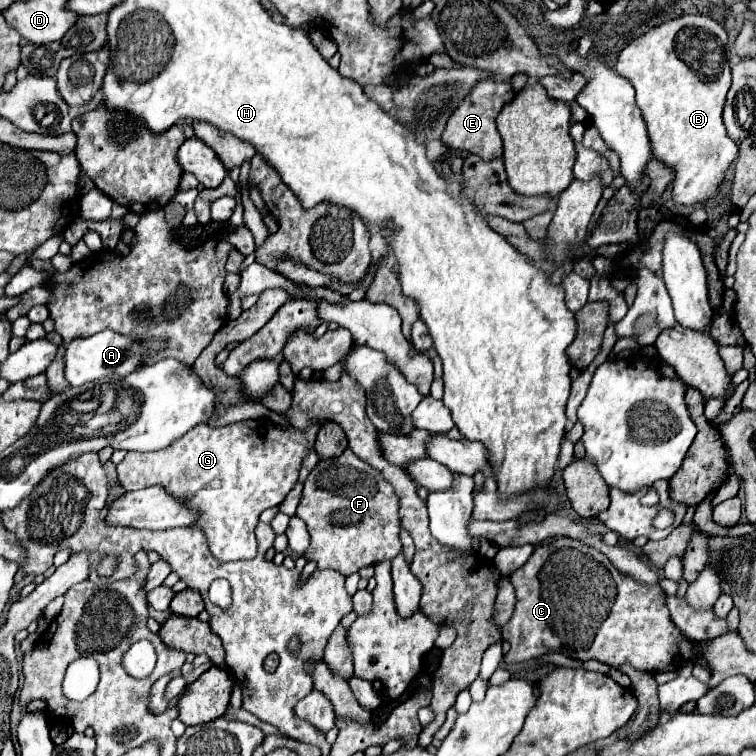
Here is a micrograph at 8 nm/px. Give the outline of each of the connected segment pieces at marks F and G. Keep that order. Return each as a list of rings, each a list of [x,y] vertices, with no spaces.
[[[344,450],[338,458],[320,460],[314,470],[304,480],[302,500],[298,504],[296,516],[304,520],[310,532],[312,550],[308,552],[308,560],[316,560],[318,568],[332,568],[338,570],[342,576],[350,576],[364,566],[372,566],[380,560],[392,560],[400,550],[400,516],[398,516],[398,502],[392,486],[382,478],[378,470],[370,464],[362,462],[352,450]]]
[[[244,420],[234,422],[230,426],[196,426],[196,430],[188,430],[188,436],[180,438],[180,442],[158,450],[158,452],[128,452],[126,458],[118,464],[118,482],[124,490],[140,490],[152,484],[162,484],[170,494],[178,498],[188,498],[196,510],[204,510],[204,518],[194,526],[202,528],[214,558],[220,562],[230,560],[246,560],[256,558],[258,544],[254,536],[254,528],[260,520],[260,514],[266,508],[280,506],[286,494],[292,490],[294,482],[298,480],[300,464],[304,454],[314,446],[316,432],[322,422],[310,426],[306,432],[296,428],[282,430],[274,426],[270,420]]]

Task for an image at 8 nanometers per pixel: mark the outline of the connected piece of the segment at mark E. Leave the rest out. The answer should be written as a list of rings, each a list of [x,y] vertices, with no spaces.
[[[492,76],[478,80],[474,88],[466,94],[466,98],[450,114],[446,128],[442,132],[442,138],[440,138],[442,144],[454,150],[480,154],[484,160],[502,156],[502,138],[498,136],[494,120],[496,120],[496,114],[500,112],[500,106],[504,106],[504,102],[510,102],[512,96],[514,96],[514,90],[508,82],[502,82],[502,80],[496,82]]]

